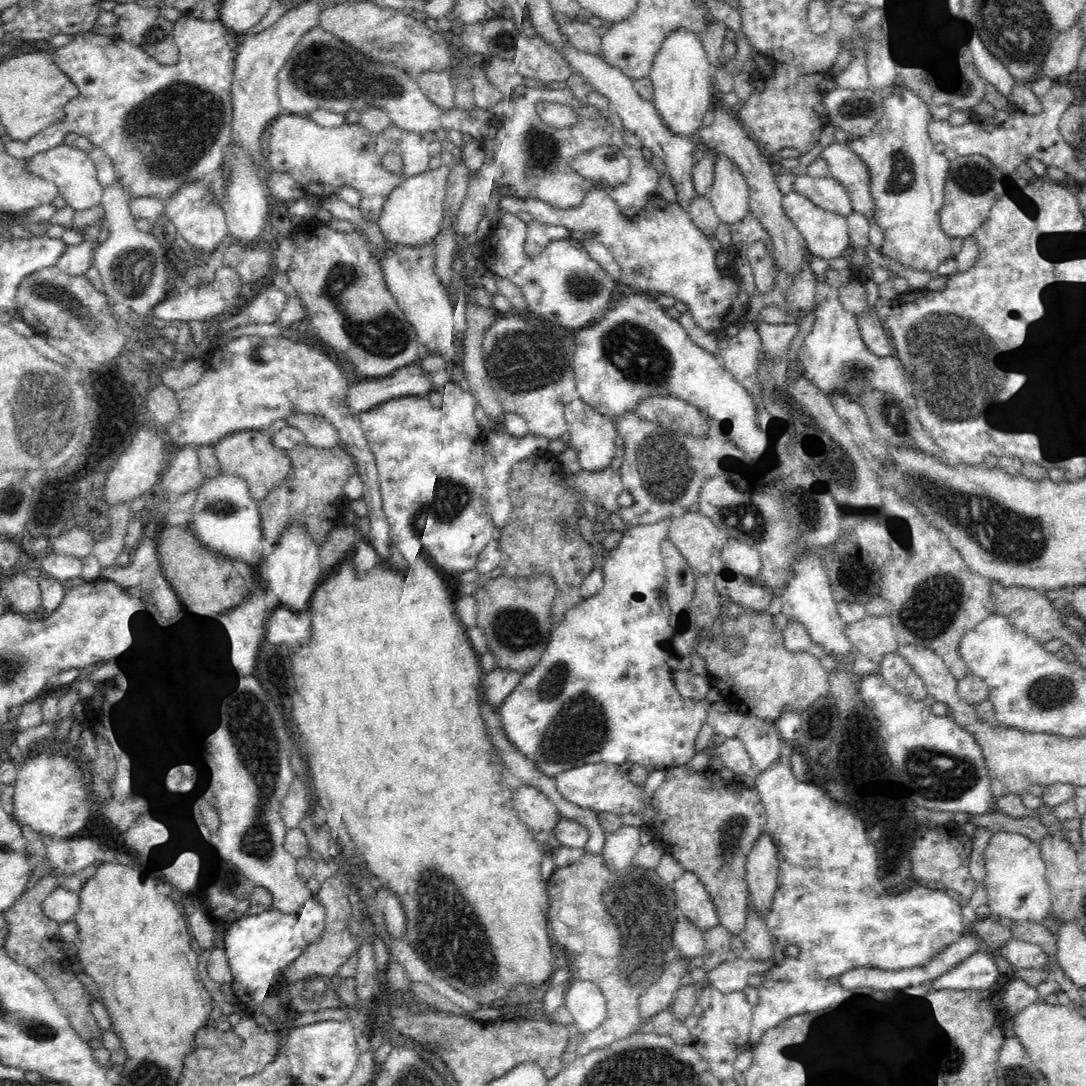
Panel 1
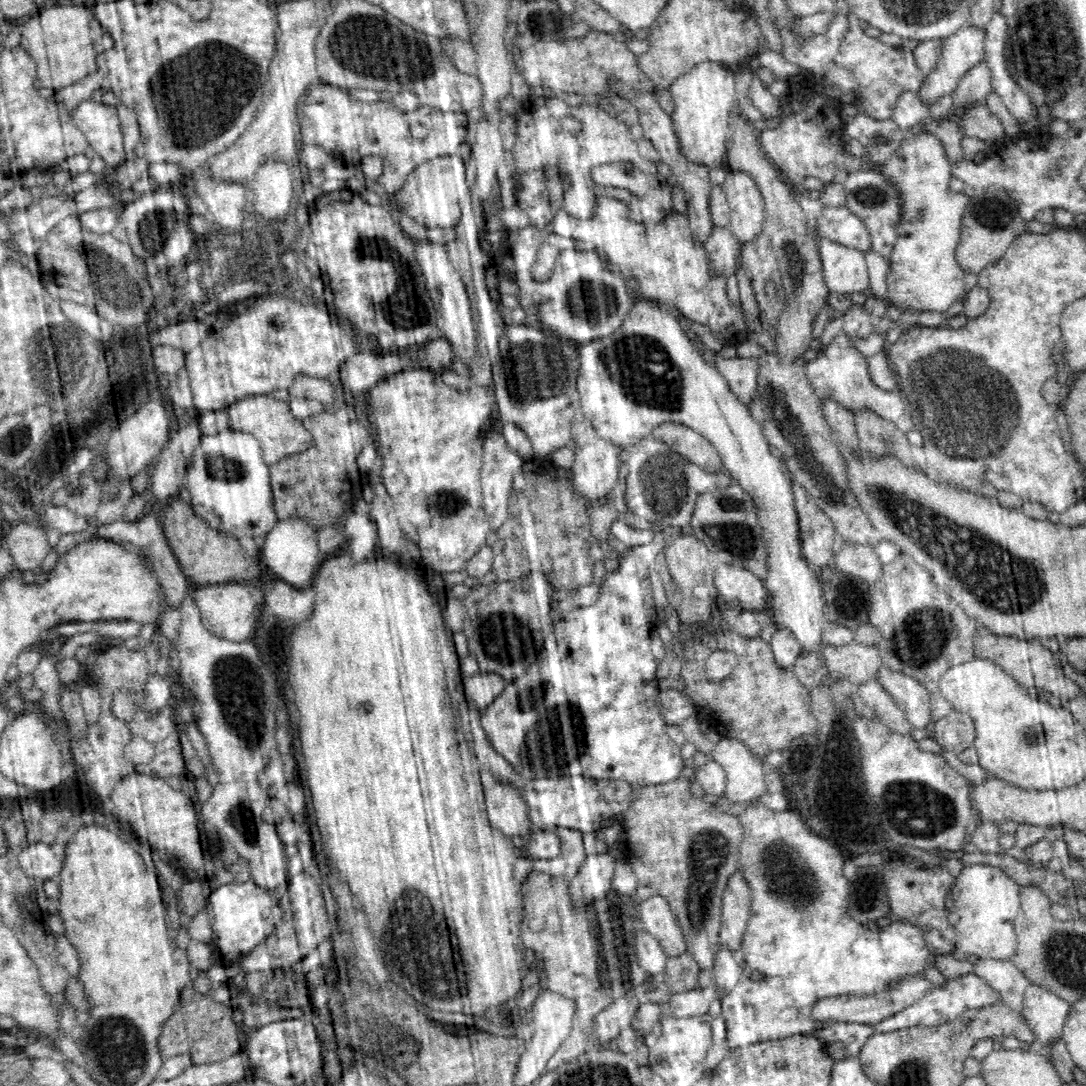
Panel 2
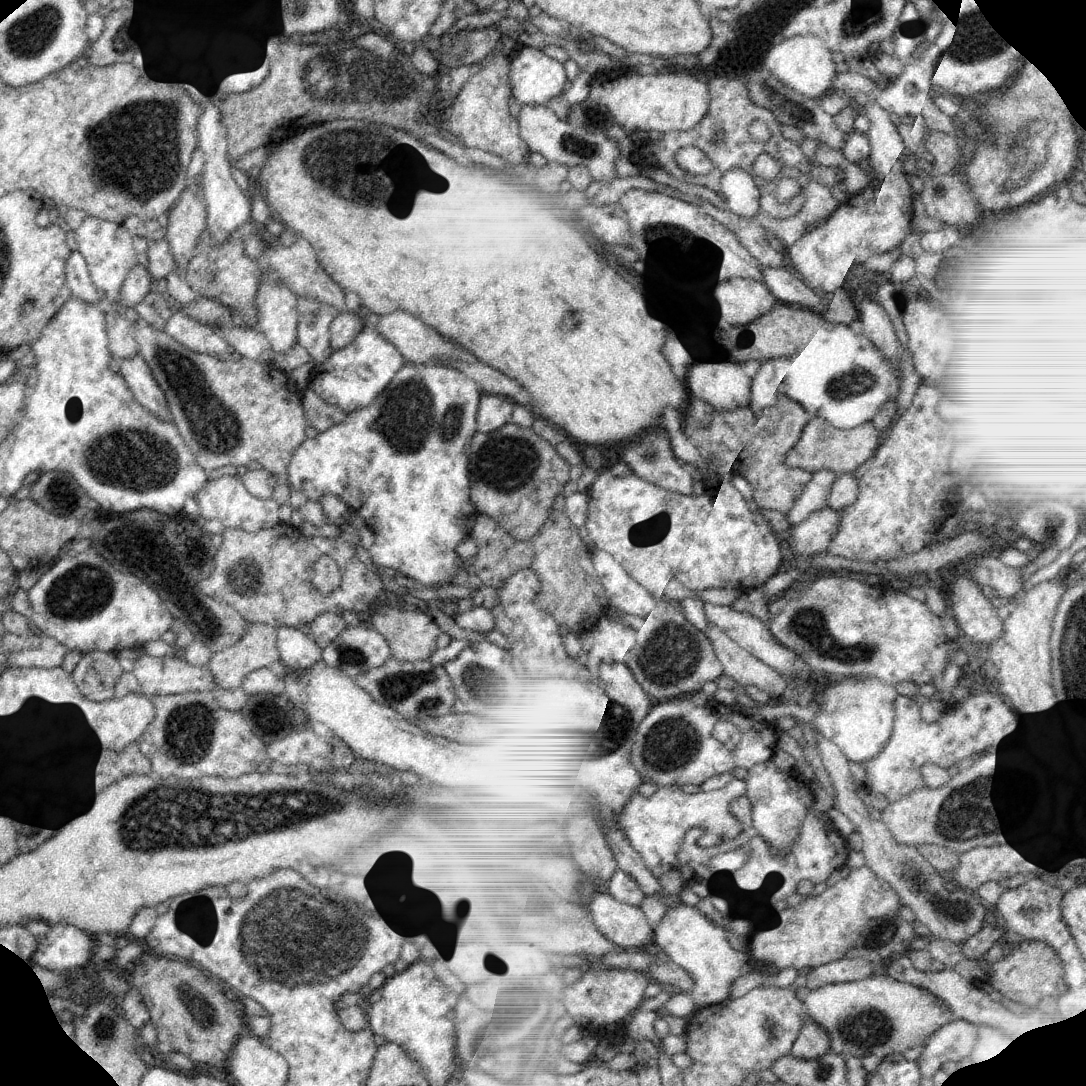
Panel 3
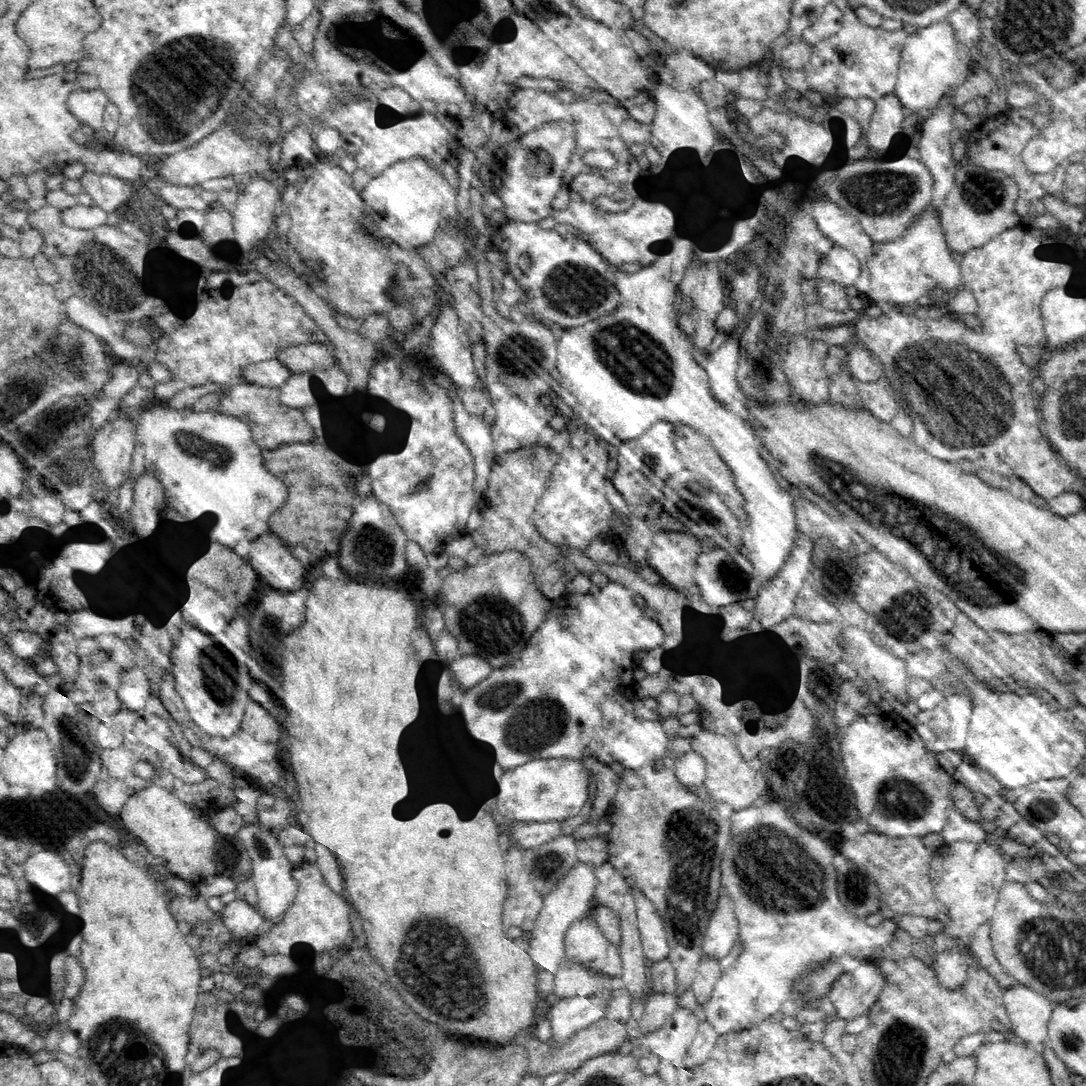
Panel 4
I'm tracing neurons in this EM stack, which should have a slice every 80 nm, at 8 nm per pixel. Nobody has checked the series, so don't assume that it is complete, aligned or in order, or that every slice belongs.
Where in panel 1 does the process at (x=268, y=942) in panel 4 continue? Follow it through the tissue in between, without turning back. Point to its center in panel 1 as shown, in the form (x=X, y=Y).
(x=324, y=957)

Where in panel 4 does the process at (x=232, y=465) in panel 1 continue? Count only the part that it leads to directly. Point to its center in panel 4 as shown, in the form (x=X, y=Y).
(x=273, y=425)

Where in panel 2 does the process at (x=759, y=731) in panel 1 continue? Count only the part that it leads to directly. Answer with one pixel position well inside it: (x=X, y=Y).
(x=745, y=784)

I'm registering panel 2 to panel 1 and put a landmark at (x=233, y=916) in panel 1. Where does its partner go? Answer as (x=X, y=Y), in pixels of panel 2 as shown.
(x=214, y=882)

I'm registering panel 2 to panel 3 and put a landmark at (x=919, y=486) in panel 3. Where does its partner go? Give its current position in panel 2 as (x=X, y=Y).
(x=233, y=340)

